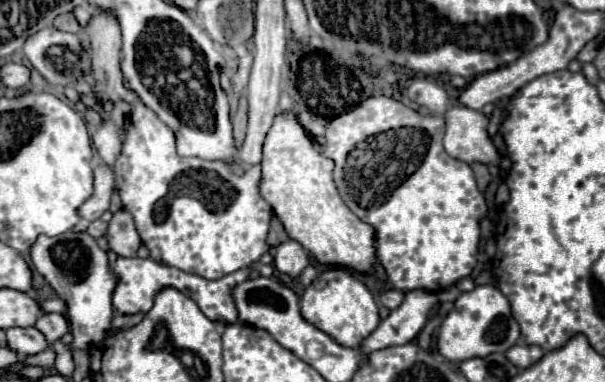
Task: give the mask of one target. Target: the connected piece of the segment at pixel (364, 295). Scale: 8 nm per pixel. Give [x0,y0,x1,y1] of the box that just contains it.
[300,267,380,347]

